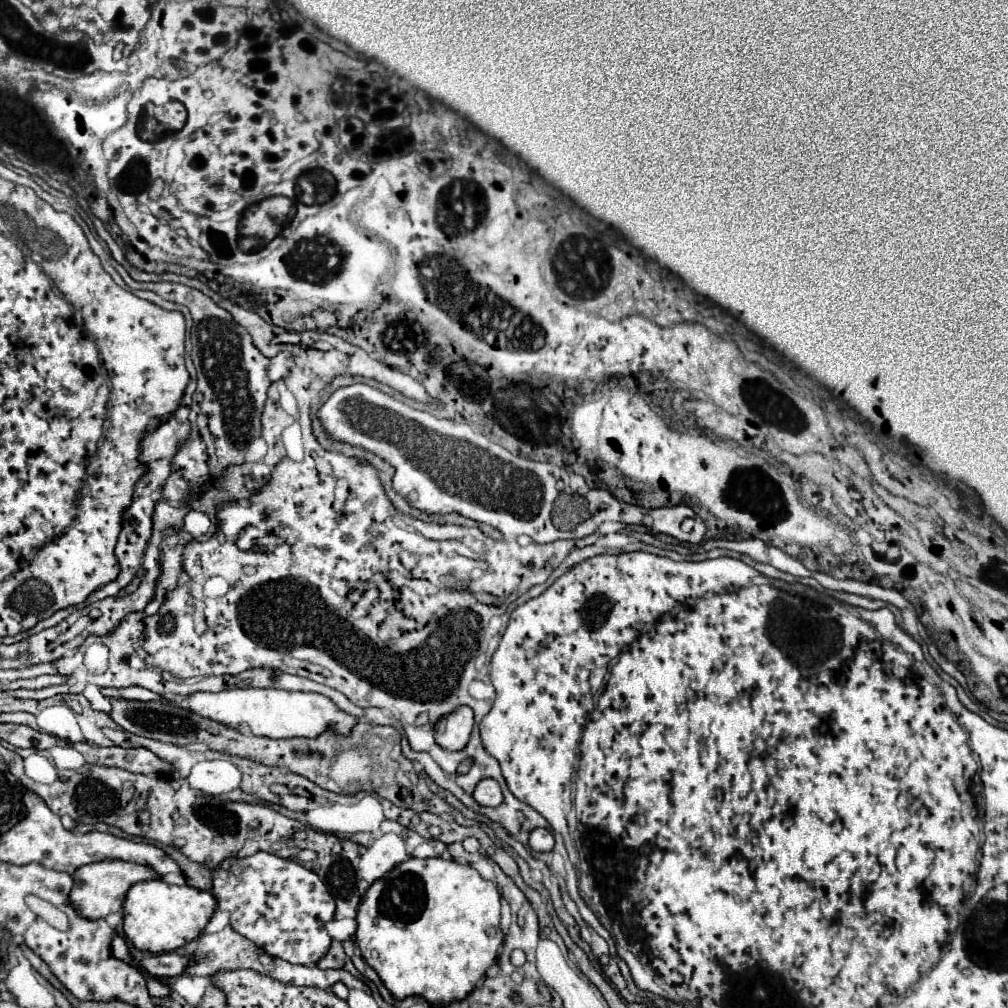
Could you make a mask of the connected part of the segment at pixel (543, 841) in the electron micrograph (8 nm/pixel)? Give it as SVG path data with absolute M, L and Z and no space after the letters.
M539 827L539 829L533 831L531 837L529 837L529 847L531 847L533 851L545 853L545 851L551 851L553 845L555 845L555 841L553 841L553 835L551 835L549 829L541 829L541 827Z

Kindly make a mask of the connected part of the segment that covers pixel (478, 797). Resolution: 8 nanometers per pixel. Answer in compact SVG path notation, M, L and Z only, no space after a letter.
M483 779L475 787L473 799L479 805L485 805L485 807L499 807L503 803L503 793L501 793L501 787L499 787L499 783L495 779Z

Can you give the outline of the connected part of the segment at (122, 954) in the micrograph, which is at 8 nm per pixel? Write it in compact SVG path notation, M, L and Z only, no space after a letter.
M115 935L111 945L113 945L113 955L115 955L117 959L121 959L121 961L127 961L127 963L131 963L131 961L133 961L133 957L129 955L129 947L127 947L125 939L121 939L119 935Z

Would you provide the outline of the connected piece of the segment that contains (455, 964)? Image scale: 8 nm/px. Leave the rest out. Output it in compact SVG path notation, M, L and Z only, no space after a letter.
M433 857L433 859L407 859L405 863L397 865L385 879L375 881L367 893L365 899L361 901L359 909L357 909L357 933L355 933L355 943L361 949L363 959L367 961L369 967L373 967L377 971L377 975L381 977L383 985L389 989L393 999L405 999L405 997L423 997L429 1005L433 1007L445 1007L449 1003L455 1001L463 1001L479 983L479 979L487 973L487 969L497 961L499 957L499 949L503 945L503 931L501 931L501 895L497 891L497 885L493 881L483 879L473 867L469 865L459 865L455 861L445 861L441 857Z

